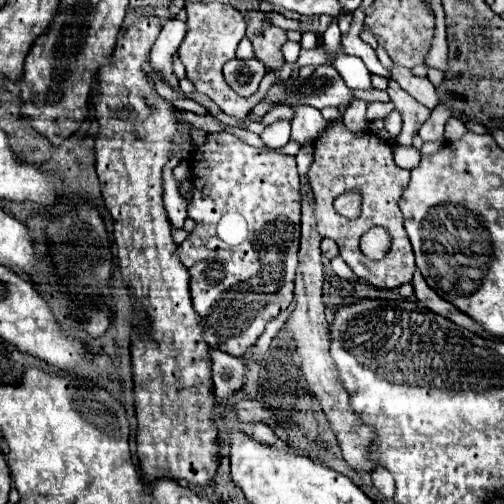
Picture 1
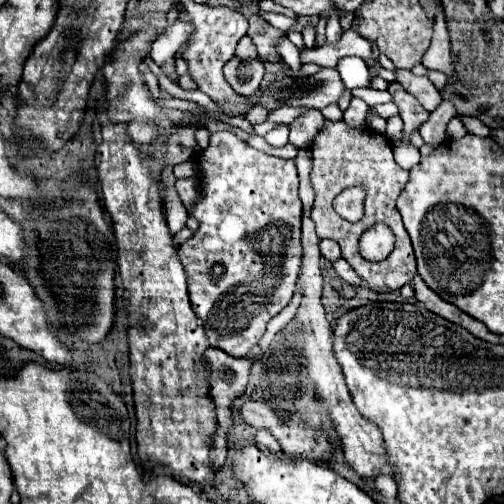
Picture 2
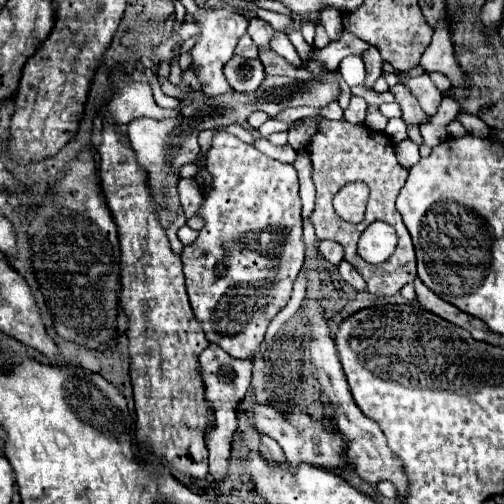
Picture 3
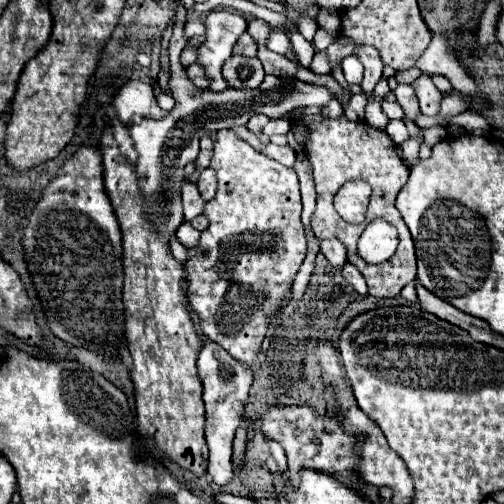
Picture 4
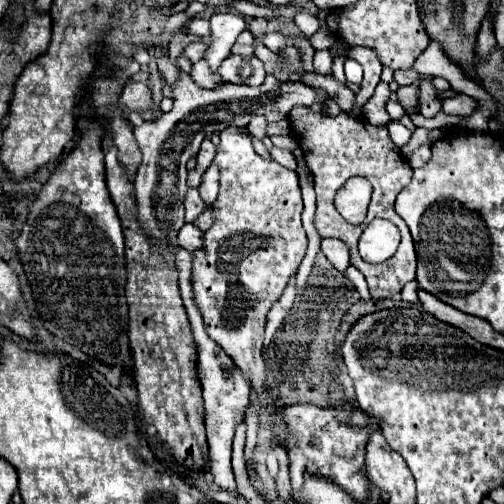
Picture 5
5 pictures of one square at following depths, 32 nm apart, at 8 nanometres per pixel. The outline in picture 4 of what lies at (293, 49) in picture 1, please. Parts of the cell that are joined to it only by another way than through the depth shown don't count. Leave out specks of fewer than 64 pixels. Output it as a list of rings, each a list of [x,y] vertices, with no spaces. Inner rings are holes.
[[[274,30],[274,32],[268,36],[266,46],[268,46],[272,52],[278,52],[278,54],[282,54],[282,56],[286,56],[286,58],[292,58],[292,44],[290,44],[286,32],[282,32],[282,30]]]

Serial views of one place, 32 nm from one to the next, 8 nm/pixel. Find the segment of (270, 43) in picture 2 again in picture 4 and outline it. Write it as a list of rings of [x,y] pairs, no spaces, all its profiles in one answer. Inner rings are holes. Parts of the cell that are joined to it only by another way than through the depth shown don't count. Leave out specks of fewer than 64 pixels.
[[[254,18],[254,20],[250,20],[248,32],[250,32],[250,36],[256,40],[256,44],[266,44],[266,38],[268,38],[268,34],[270,34],[272,30],[270,30],[270,26],[268,26],[264,20]]]

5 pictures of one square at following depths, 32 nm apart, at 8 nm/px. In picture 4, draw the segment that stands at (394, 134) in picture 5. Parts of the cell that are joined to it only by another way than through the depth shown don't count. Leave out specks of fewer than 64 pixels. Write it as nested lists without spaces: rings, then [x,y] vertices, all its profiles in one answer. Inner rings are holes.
[[[390,120],[388,126],[386,126],[386,132],[388,132],[388,136],[390,136],[398,146],[410,138],[410,136],[408,136],[408,130],[406,130],[406,126],[404,126],[402,120]]]

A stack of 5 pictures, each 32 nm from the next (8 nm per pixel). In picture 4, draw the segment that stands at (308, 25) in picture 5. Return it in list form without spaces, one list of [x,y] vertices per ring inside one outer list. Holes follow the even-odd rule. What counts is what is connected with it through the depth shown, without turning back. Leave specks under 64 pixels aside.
[[[300,14],[298,20],[296,20],[296,26],[300,30],[300,34],[306,38],[306,40],[312,40],[314,38],[314,32],[318,28],[318,22],[306,14]]]

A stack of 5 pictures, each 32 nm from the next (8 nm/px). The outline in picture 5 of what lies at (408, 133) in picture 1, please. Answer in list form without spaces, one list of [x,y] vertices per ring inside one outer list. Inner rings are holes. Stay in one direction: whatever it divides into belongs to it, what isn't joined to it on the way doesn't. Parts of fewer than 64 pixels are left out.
[[[420,74],[420,76],[414,80],[414,84],[410,84],[410,86],[400,86],[400,88],[398,88],[400,104],[402,104],[408,112],[412,112],[412,108],[418,104],[418,90],[420,90],[420,82],[422,82],[422,80],[432,80],[432,78],[434,78],[434,76]]]

